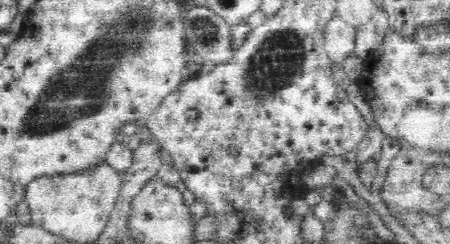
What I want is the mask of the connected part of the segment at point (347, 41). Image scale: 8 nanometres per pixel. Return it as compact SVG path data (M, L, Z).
M333 16L324 29L324 48L331 63L342 64L355 49L357 30L337 16Z

